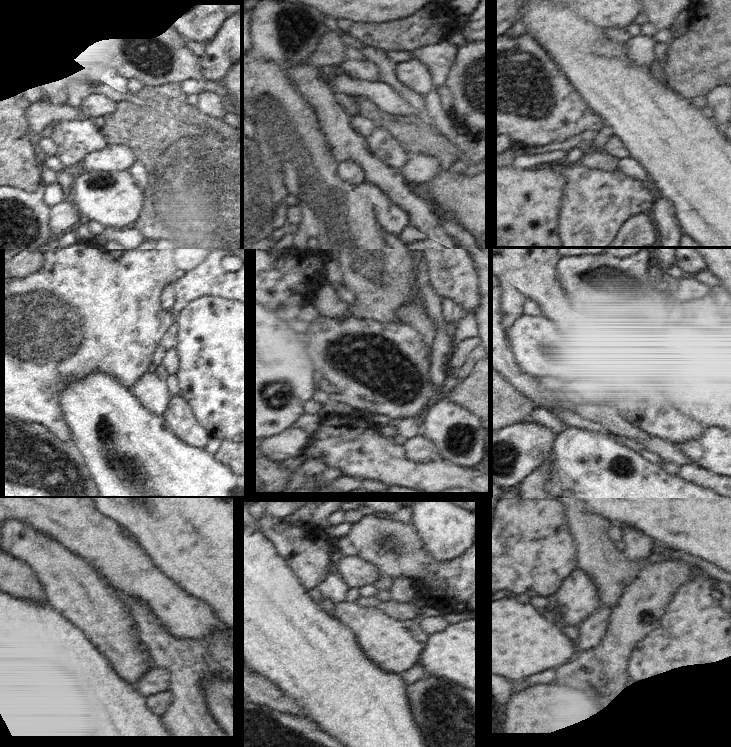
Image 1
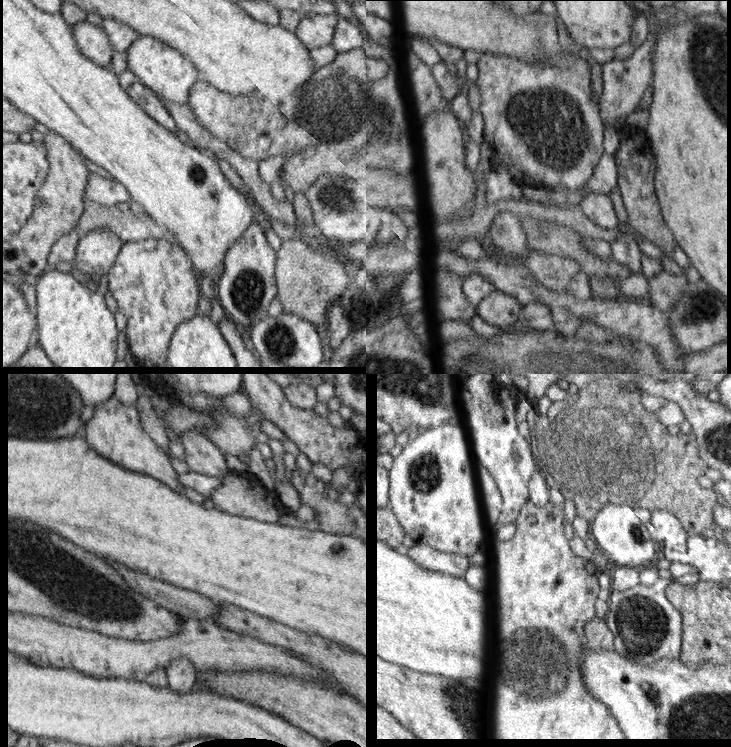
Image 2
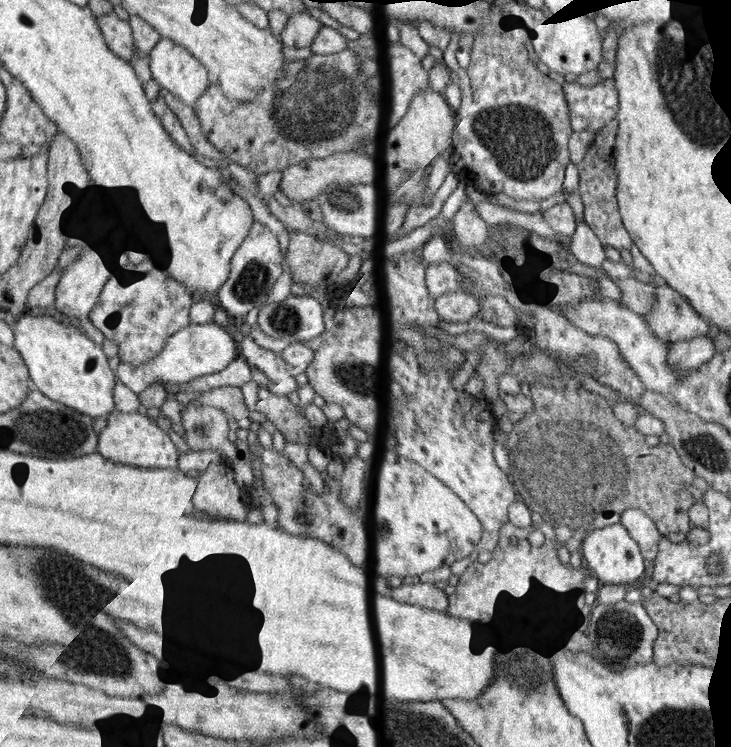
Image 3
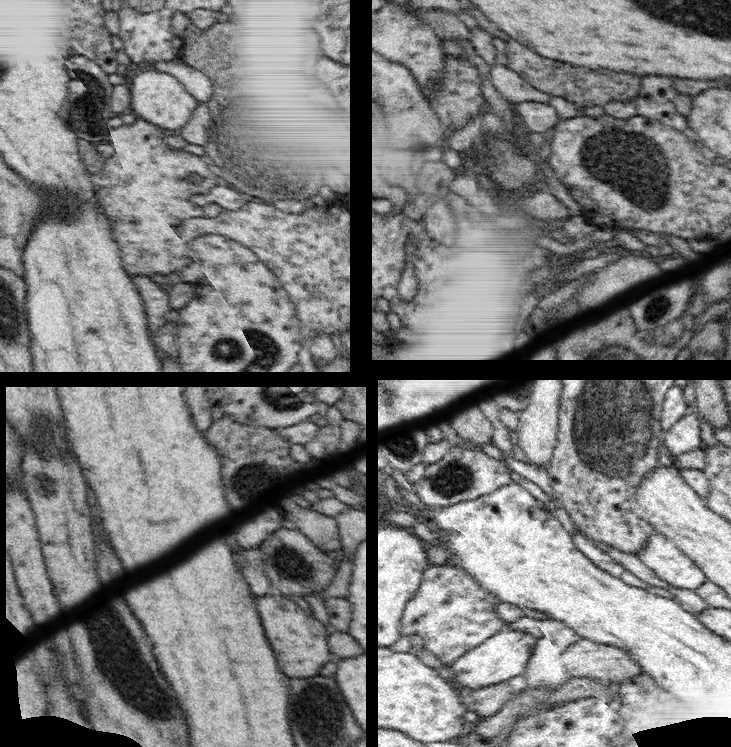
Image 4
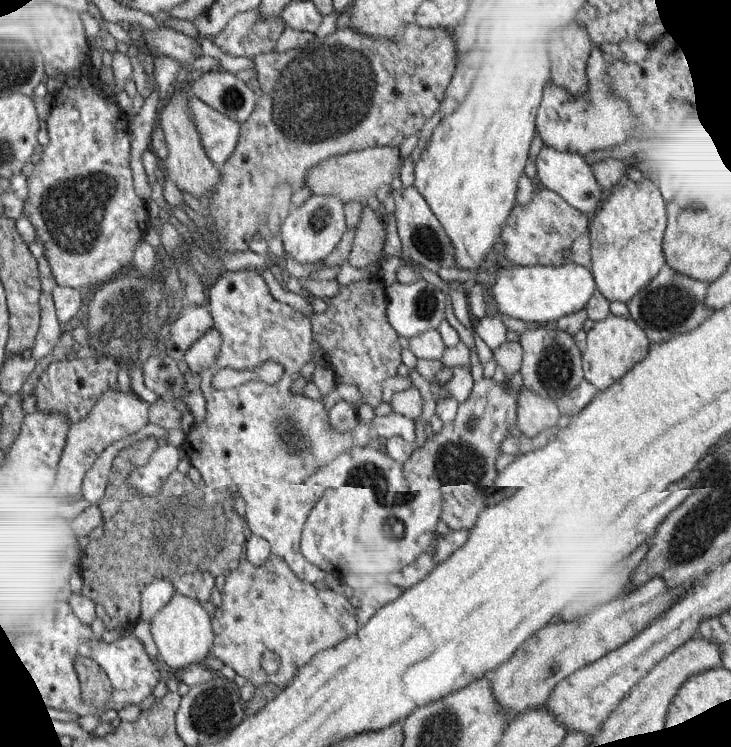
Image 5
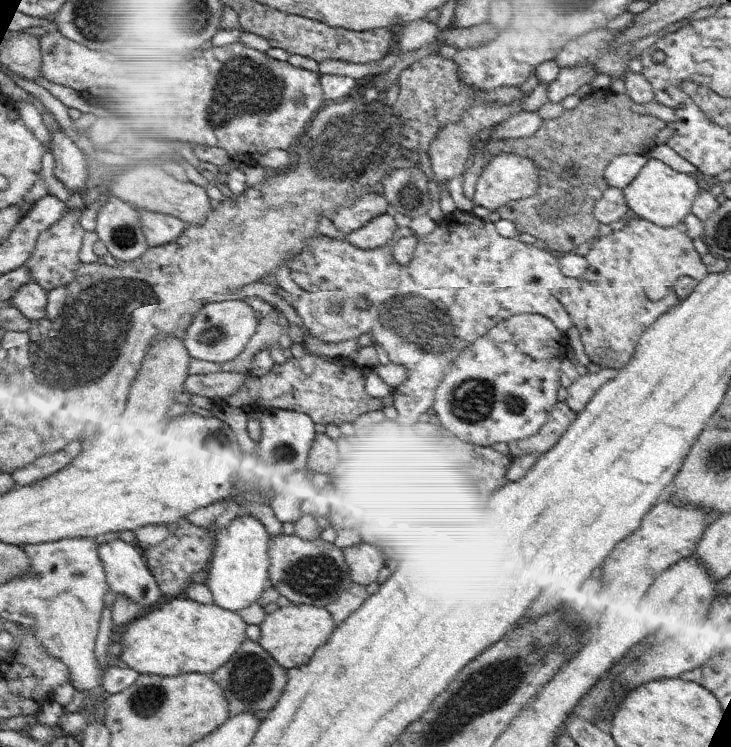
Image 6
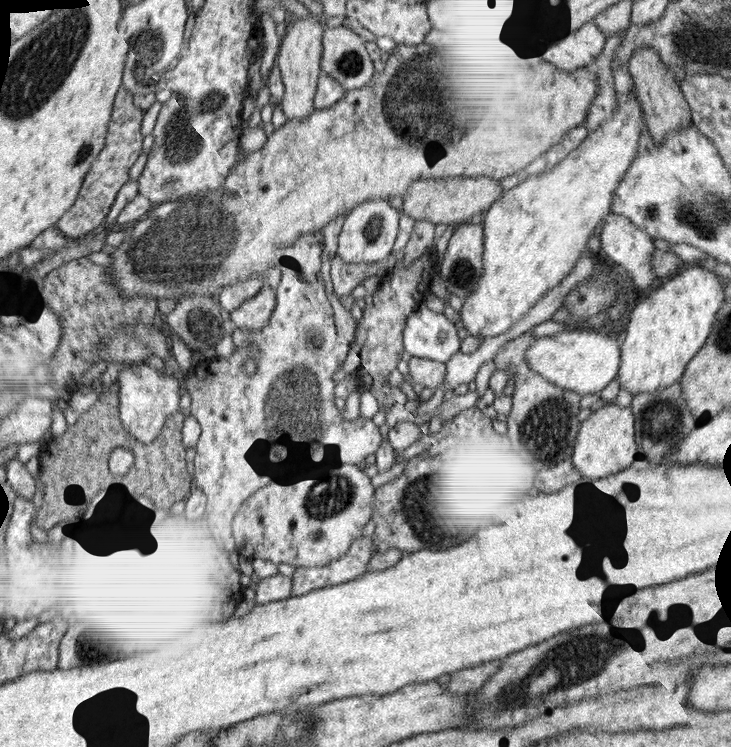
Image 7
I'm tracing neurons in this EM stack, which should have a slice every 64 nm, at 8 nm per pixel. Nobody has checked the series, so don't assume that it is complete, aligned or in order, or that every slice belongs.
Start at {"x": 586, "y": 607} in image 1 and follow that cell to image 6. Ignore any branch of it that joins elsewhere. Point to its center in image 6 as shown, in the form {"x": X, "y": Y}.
{"x": 126, "y": 574}

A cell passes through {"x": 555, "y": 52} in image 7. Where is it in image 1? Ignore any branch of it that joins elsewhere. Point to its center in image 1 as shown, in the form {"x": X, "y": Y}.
{"x": 723, "y": 453}

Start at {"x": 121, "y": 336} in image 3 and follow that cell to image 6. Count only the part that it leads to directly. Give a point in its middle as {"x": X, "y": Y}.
{"x": 189, "y": 548}

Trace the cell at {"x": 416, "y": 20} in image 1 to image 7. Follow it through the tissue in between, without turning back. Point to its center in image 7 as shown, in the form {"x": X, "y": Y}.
{"x": 108, "y": 176}

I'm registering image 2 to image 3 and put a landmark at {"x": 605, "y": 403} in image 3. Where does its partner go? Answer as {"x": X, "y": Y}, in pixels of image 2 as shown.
{"x": 638, "y": 395}

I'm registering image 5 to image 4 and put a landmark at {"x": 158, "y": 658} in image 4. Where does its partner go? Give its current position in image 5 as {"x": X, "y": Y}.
{"x": 683, "y": 466}

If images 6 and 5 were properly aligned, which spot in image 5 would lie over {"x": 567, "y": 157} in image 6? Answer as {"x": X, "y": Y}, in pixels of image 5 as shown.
{"x": 151, "y": 534}

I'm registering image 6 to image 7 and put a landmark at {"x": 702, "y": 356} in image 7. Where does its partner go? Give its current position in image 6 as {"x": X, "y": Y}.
{"x": 185, "y": 679}

